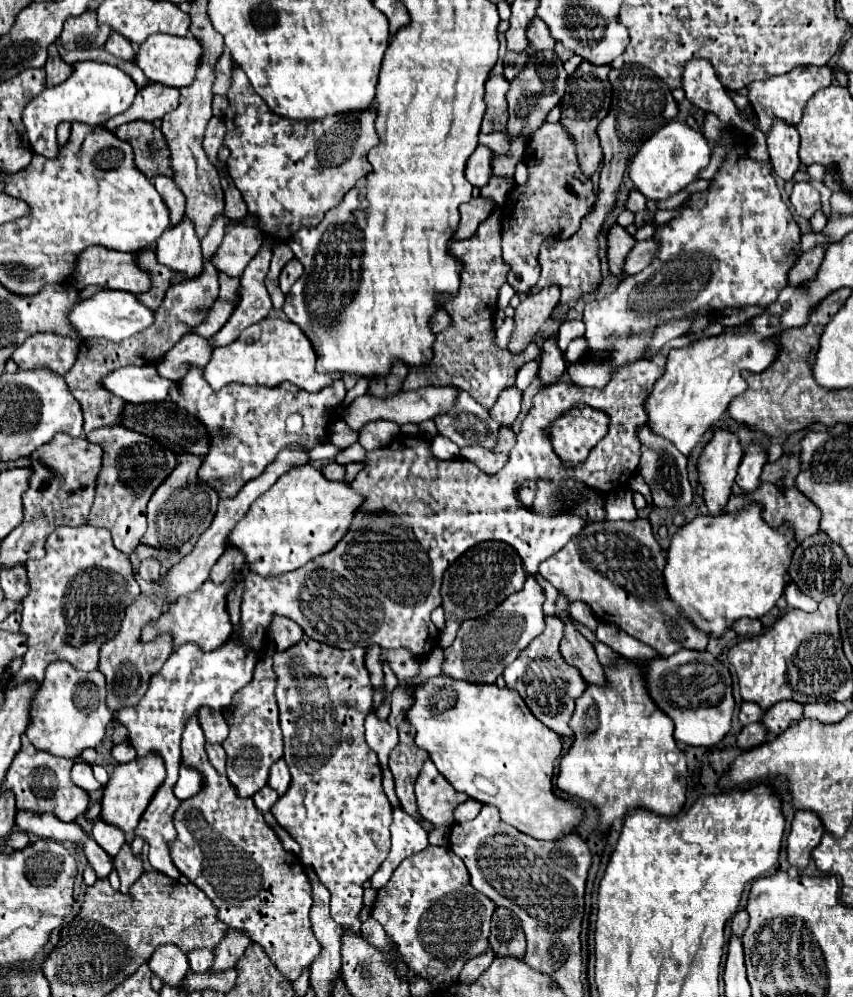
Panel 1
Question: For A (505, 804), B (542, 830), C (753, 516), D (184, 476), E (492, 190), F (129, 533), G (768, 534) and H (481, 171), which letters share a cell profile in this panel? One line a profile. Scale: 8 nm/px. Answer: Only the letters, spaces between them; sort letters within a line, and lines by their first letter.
A B
C G
D
E
F
H

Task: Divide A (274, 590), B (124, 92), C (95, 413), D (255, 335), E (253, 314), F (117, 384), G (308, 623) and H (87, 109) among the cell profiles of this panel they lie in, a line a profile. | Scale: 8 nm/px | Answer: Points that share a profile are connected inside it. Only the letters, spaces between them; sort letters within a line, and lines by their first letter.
A G
B H
C
D
E
F

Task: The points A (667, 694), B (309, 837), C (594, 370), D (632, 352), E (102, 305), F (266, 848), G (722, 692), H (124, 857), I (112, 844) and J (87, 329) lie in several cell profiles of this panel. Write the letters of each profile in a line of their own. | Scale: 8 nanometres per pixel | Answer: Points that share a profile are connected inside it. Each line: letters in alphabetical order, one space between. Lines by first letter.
A G
B
C D
E J
F
H
I

